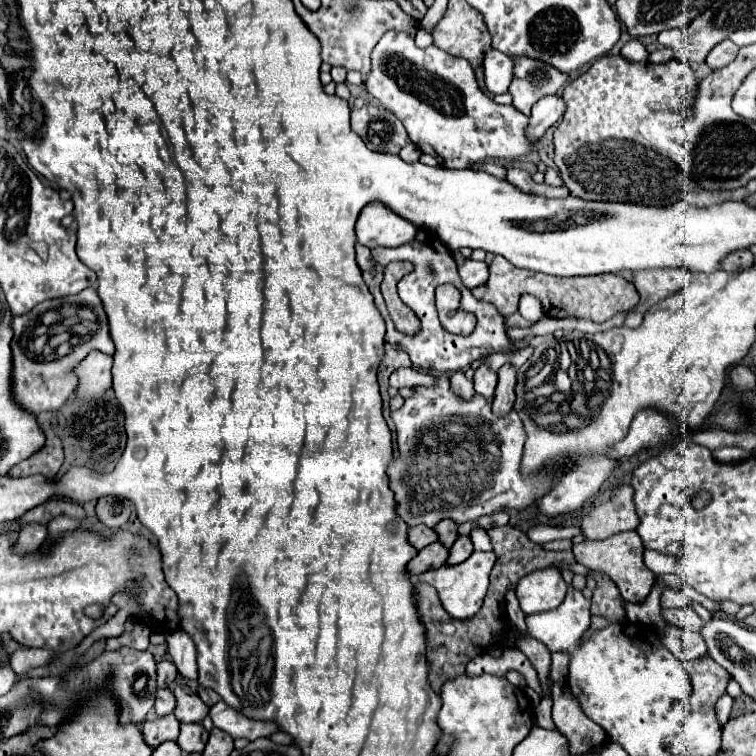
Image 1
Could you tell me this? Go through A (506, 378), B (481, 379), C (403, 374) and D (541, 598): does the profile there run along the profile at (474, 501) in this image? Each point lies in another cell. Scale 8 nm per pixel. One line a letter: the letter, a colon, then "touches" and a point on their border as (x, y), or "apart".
A: touches (499, 416)
B: touches (483, 397)
C: touches (428, 386)
D: apart

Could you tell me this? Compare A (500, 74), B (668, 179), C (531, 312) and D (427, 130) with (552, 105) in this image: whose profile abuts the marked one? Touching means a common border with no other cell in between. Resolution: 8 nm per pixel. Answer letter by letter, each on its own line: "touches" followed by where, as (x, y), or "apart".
A: apart
B: touches (564, 108)
C: apart
D: touches (526, 132)

